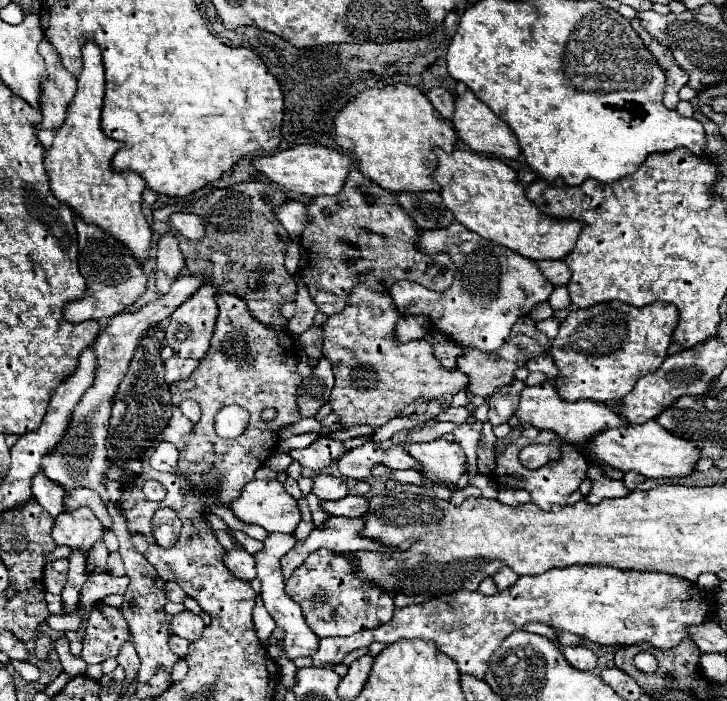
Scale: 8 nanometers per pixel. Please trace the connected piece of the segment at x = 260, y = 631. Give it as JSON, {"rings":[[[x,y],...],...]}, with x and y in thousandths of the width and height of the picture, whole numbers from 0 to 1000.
{"rings":[[[354,850],[354,856],[351,856],[351,867],[348,867],[348,887],[351,887],[351,902],[354,902],[354,907],[356,907],[356,913],[359,913],[359,919],[370,919],[370,907],[373,907],[373,902],[376,902],[376,896],[378,896],[378,887],[376,887],[376,882],[365,873],[365,867],[362,867],[362,859],[359,859],[359,853]]]}

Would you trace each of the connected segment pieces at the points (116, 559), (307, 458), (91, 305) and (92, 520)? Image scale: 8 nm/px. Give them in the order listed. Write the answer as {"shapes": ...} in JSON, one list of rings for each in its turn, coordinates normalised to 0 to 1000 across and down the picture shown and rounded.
{"shapes":[[[[162,787],[150,789],[147,797],[149,817],[160,823],[172,820],[171,805]]],[[[442,622],[439,628],[433,628],[428,636],[417,639],[417,642],[398,645],[398,650],[403,656],[409,656],[414,665],[428,668],[428,670],[444,670],[444,668],[450,668],[469,648],[475,648],[472,631],[455,628],[450,622]]],[[[103,311],[103,325],[109,334],[109,385],[120,399],[120,414],[111,428],[98,431],[87,451],[95,459],[117,459],[117,456],[150,456],[153,451],[175,442],[186,428],[202,414],[202,391],[197,379],[158,342],[147,337],[142,325],[131,320],[120,320],[117,314]]],[[[125,725],[84,730],[76,739],[70,767],[76,770],[76,779],[95,779],[98,787],[111,785],[117,793],[122,793],[131,773],[142,767],[142,748],[133,742]]]]}

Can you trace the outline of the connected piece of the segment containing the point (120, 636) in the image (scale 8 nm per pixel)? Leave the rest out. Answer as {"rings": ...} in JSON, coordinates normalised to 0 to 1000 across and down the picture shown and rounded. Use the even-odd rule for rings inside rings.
{"rings":[[[133,862],[122,879],[111,939],[120,947],[139,947],[153,936],[161,936],[175,910],[177,902],[169,873],[147,862]]]}

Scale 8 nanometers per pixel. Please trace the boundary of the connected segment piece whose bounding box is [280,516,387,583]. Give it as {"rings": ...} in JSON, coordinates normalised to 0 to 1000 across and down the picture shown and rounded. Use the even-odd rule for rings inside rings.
{"rings":[[[455,736],[447,745],[447,756],[431,756],[425,767],[406,776],[406,782],[400,782],[400,787],[388,795],[385,803],[391,830],[395,830],[400,816],[411,810],[411,805],[417,805],[417,799],[428,787],[439,782],[450,782],[455,787],[491,787],[491,785],[530,787],[532,782],[527,782],[521,770],[513,770],[497,762],[499,750],[502,750],[499,739],[458,739]]]}

